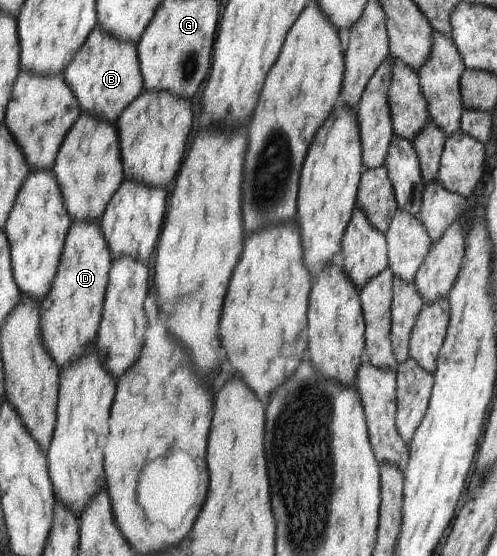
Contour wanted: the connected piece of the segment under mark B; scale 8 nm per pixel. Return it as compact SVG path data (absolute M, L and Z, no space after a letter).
M98 22L96 29L88 36L88 41L84 42L83 49L76 54L72 65L65 70L65 78L68 86L75 91L83 114L104 118L106 122L118 126L124 110L127 110L144 91L139 43L108 34L108 30L104 30L104 26L100 26Z

